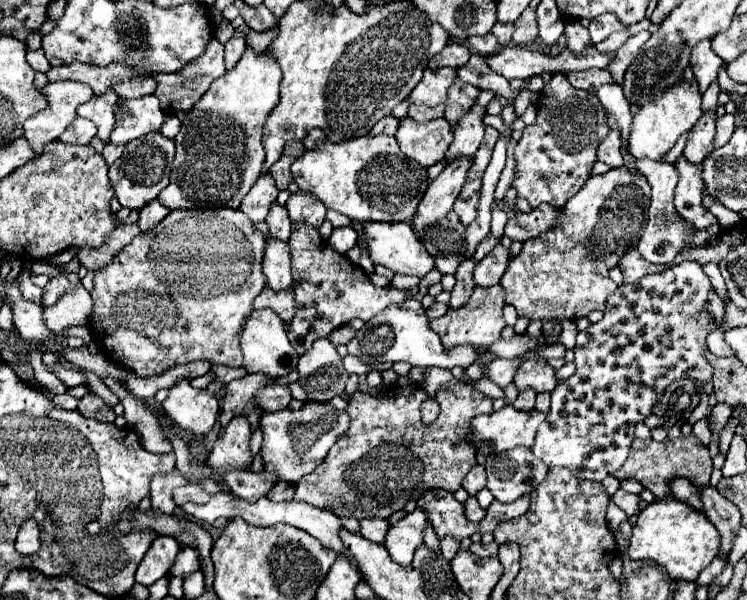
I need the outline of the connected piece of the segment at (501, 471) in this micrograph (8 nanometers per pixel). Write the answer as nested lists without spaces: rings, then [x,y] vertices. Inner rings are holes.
[[[516,447],[506,453],[492,453],[486,457],[488,483],[486,489],[500,503],[510,503],[522,495],[532,493],[548,475],[548,465],[536,459],[530,449]]]

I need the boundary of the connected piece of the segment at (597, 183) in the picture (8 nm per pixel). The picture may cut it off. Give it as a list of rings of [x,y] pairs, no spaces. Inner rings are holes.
[[[620,167],[620,169],[610,169],[610,171],[604,173],[604,175],[590,177],[590,181],[562,207],[562,211],[560,211],[560,215],[556,217],[552,229],[548,229],[546,233],[538,235],[536,239],[526,241],[524,247],[522,247],[522,251],[520,251],[520,255],[514,257],[514,259],[510,259],[508,269],[506,269],[506,273],[502,275],[502,279],[500,279],[500,285],[502,285],[504,291],[506,291],[506,303],[514,305],[516,311],[518,311],[518,317],[526,317],[528,321],[536,321],[536,319],[538,319],[538,321],[578,319],[578,317],[586,317],[586,315],[588,315],[590,311],[594,311],[594,309],[600,309],[600,311],[602,311],[602,309],[604,309],[604,303],[606,303],[606,297],[616,291],[616,283],[610,279],[608,273],[610,273],[612,267],[618,265],[618,261],[626,255],[626,251],[630,251],[630,249],[634,249],[634,247],[638,245],[638,241],[640,241],[640,237],[642,237],[642,231],[644,231],[644,221],[646,221],[644,209],[648,209],[648,181],[644,181],[644,177],[634,177],[634,175],[628,173],[628,169],[624,169],[624,167]]]

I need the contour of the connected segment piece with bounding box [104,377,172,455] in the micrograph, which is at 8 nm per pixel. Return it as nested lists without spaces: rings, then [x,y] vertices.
[[[106,377],[104,383],[110,387],[110,391],[120,399],[120,403],[124,405],[124,419],[128,421],[128,425],[132,425],[136,429],[136,433],[140,435],[142,445],[156,455],[162,453],[172,453],[172,445],[170,441],[166,441],[166,437],[162,435],[160,423],[154,417],[152,409],[144,405],[142,399],[134,397],[118,379],[114,377]]]

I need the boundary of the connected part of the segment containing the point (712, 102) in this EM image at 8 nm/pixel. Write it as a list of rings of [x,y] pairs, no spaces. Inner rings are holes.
[[[712,83],[706,93],[702,95],[702,111],[708,113],[708,111],[714,111],[718,107],[718,93],[720,93],[720,87],[718,83]]]

